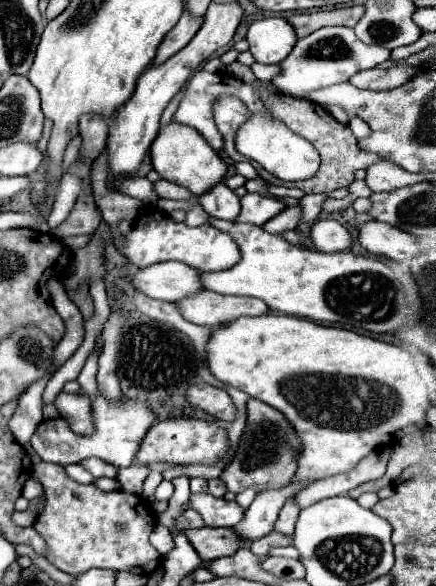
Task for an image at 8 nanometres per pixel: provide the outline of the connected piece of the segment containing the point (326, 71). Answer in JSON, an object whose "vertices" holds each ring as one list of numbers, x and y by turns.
{"vertices":[[333,26,333,28,319,28,313,34,301,38,291,54,283,60,283,64,279,66,279,74,273,76,273,84,277,84,277,88,283,94,291,94,291,96,303,96,311,90,319,90,319,88,327,88,339,82,347,82,353,74,367,70,367,68,375,68,381,62,389,60,391,50,381,48,379,44,363,44,357,40,357,36,353,34,351,28,343,28,343,26]]}

